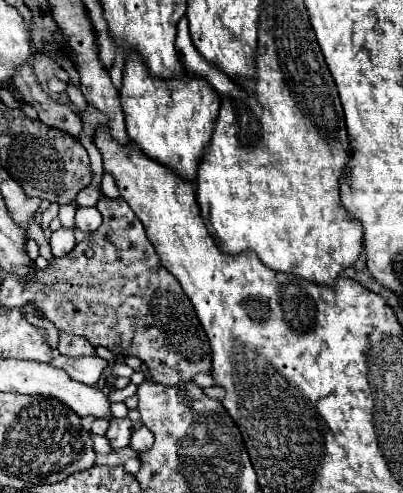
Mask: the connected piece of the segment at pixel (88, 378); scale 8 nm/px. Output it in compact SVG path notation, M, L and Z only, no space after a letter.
M57 355L51 361L53 367L61 367L69 373L71 379L81 381L85 385L97 385L103 369L109 365L105 359L97 357L97 355L89 355L89 357L65 357L65 355Z

